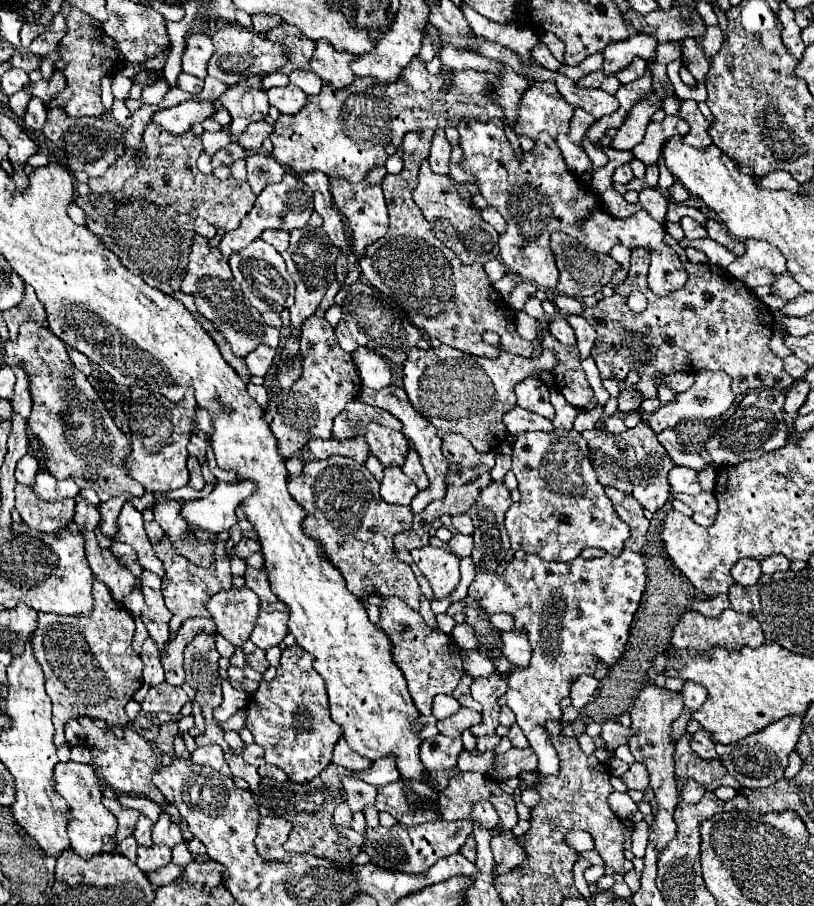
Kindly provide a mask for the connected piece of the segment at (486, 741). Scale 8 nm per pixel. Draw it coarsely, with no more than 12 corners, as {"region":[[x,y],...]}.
{"region":[[499,735],[477,737],[477,749],[491,751]]}

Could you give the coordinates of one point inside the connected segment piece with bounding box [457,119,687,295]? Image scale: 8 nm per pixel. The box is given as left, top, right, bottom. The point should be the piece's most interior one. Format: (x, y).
(538, 196)

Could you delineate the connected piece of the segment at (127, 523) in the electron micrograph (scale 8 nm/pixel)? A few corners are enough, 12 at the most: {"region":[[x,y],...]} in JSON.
{"region":[[129,501],[119,513],[115,541],[129,543],[141,567],[163,577],[163,565]]}

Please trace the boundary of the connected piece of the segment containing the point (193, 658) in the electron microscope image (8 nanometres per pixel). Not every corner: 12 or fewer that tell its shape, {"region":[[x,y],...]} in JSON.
{"region":[[201,631],[187,643],[185,675],[203,709],[207,731],[198,747],[219,743],[213,709],[221,705],[219,653],[215,633]]}

